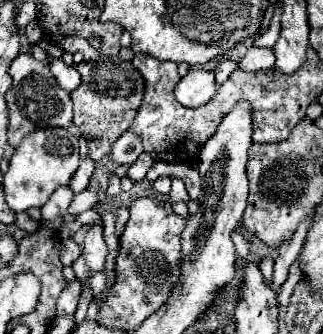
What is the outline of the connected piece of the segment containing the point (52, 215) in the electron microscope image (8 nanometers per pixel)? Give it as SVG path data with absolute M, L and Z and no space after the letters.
M61 186L53 192L53 196L47 200L47 204L41 208L41 224L49 224L63 216L67 212L67 206L73 198L73 192L69 186Z

